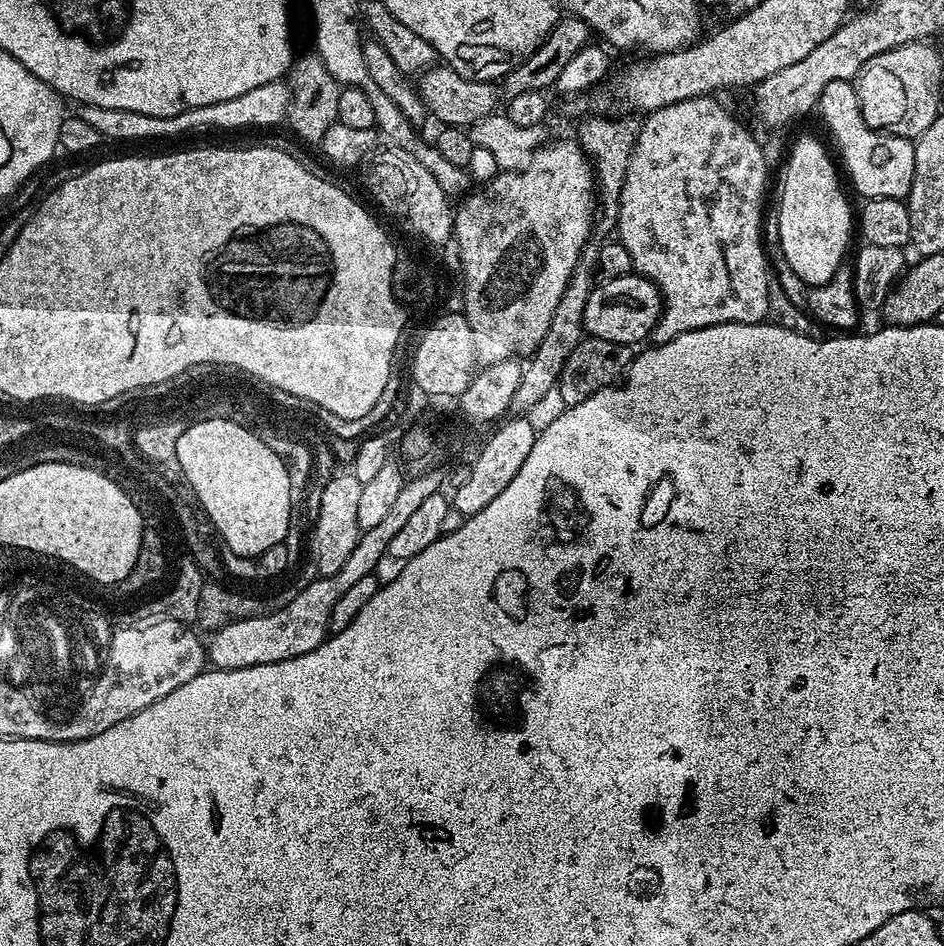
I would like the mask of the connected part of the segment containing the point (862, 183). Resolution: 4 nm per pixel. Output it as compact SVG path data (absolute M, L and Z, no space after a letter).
M843 80L842 82L830 82L820 94L820 101L818 103L818 113L824 119L824 124L828 127L828 132L832 135L832 140L836 143L836 148L840 151L840 156L844 159L844 168L843 171L846 173L848 171L848 176L852 179L852 184L861 192L861 197L864 198L894 198L895 200L904 200L907 197L910 186L912 185L912 179L914 178L914 144L911 139L902 137L902 136L889 136L887 134L881 134L875 132L870 126L866 126L866 122L862 118L860 113L860 107L858 106L858 98L856 97L855 87L849 81Z

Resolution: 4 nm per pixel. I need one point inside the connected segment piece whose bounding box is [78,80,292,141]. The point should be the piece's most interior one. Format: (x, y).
(263, 107)

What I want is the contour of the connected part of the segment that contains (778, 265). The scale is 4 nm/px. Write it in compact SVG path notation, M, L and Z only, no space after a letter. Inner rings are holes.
M768 206L764 209L764 221L760 227L760 234L764 238L764 251L768 253L768 262L771 271L782 282L782 290L786 290L786 298L794 302L803 312L808 313L817 324L828 330L852 330L862 317L862 309L854 294L854 282L852 281L852 268L842 266L825 284L807 284L790 270L790 262L786 262L786 254L782 254L782 242L778 234L779 207Z

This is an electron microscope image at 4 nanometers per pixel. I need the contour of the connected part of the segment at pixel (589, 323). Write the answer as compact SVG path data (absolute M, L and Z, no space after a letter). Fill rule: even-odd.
M629 274L624 277L601 279L595 285L586 302L584 311L584 331L594 338L606 338L619 344L639 345L639 340L647 341L660 320L664 300L660 291L646 277Z

